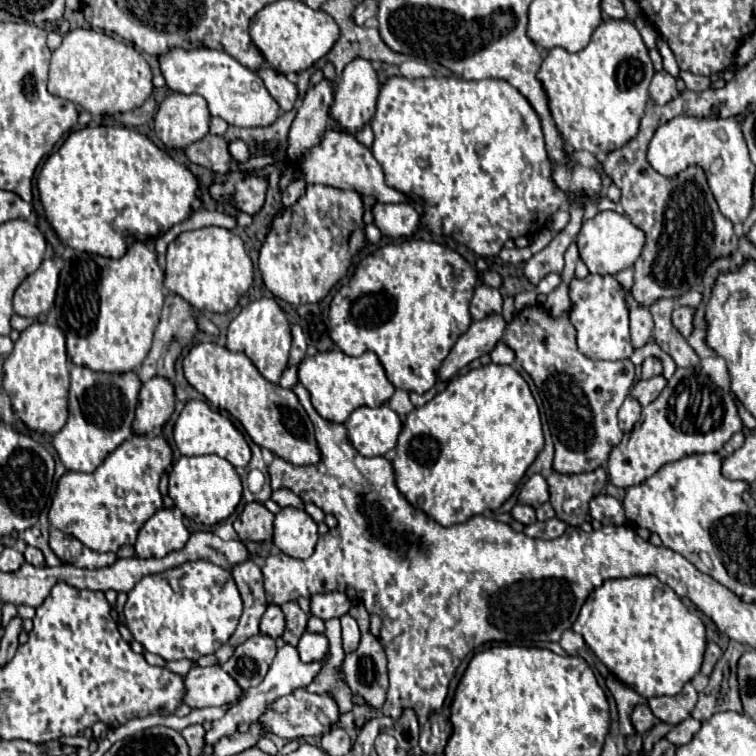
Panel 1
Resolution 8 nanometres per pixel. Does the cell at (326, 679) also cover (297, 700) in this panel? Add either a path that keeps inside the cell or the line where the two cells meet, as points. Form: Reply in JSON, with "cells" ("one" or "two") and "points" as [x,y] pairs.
{"cells":"two","points":[[306,688],[309,692],[317,693],[318,695],[332,696],[334,698],[334,701],[336,701],[341,714]]}

